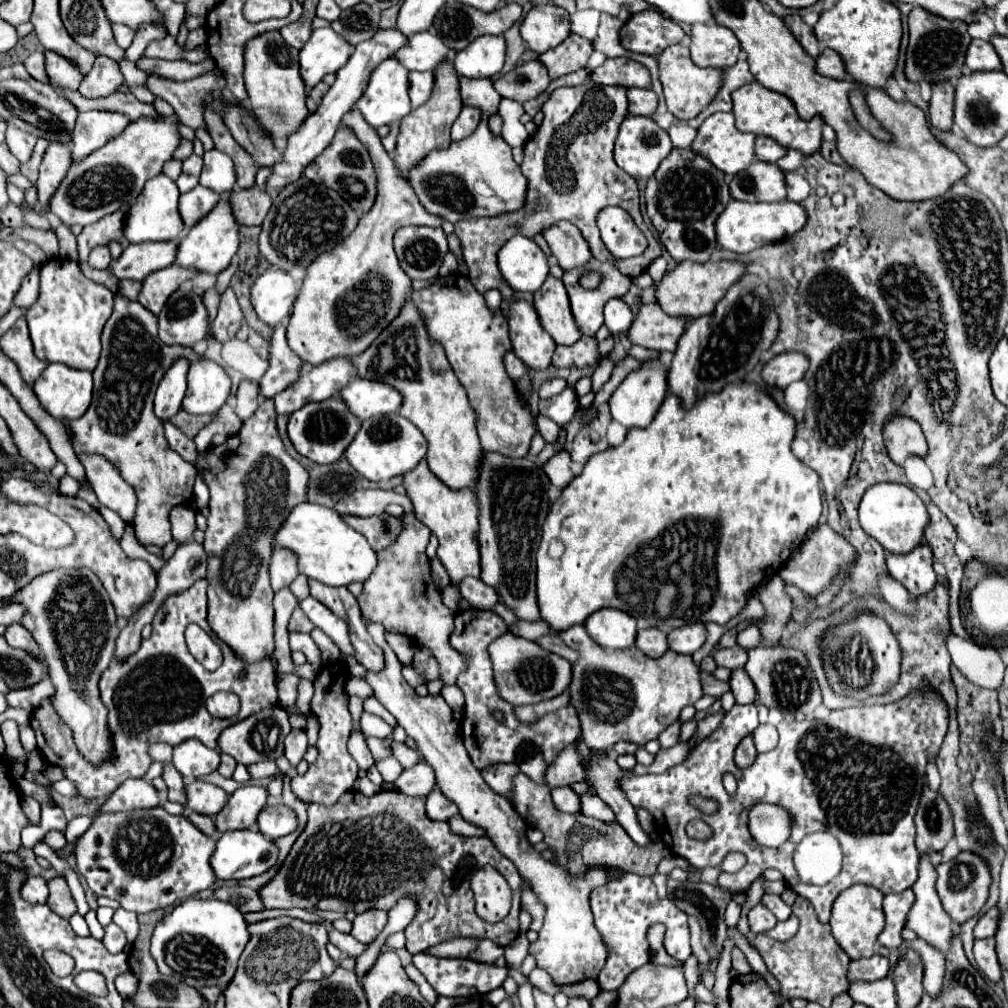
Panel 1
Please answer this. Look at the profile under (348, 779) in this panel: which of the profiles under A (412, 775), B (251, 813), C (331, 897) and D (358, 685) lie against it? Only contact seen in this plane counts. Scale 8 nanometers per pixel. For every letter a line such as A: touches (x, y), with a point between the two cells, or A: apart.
A: apart
B: apart
C: touches (317, 803)
D: touches (344, 686)

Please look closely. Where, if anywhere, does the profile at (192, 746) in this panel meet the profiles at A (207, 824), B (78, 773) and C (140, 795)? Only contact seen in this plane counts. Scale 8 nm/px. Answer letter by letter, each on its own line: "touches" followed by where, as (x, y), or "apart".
A: apart
B: touches (197, 740)
C: apart

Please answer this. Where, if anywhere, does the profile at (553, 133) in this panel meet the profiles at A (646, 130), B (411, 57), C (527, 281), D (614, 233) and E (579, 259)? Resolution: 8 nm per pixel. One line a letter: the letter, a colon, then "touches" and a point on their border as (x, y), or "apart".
A: touches (614, 148)
B: apart
C: touches (501, 247)
D: touches (606, 207)
E: touches (577, 228)

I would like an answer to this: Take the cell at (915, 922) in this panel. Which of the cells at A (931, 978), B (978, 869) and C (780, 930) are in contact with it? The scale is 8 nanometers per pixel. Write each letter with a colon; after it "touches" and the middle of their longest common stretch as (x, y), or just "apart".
A: touches (932, 945)
B: touches (939, 898)
C: apart

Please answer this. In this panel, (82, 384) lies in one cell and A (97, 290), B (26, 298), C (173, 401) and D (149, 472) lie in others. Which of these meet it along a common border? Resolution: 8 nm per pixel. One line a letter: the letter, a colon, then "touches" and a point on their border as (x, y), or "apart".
A: touches (70, 366)
B: apart
C: apart
D: touches (90, 402)

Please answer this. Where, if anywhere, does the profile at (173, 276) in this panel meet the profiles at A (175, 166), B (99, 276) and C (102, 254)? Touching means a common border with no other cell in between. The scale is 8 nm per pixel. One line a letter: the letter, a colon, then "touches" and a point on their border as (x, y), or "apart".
A: apart
B: apart
C: apart

